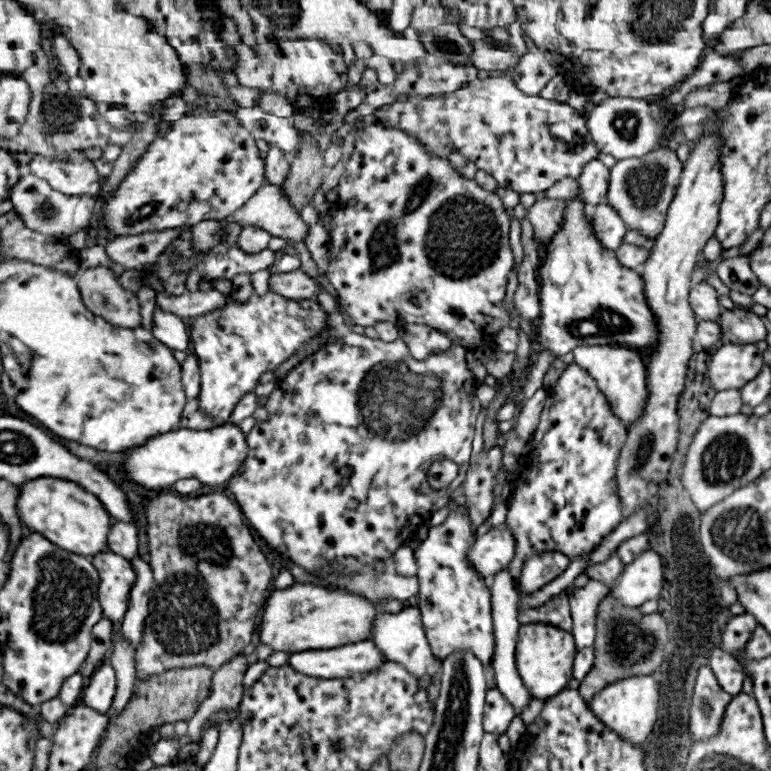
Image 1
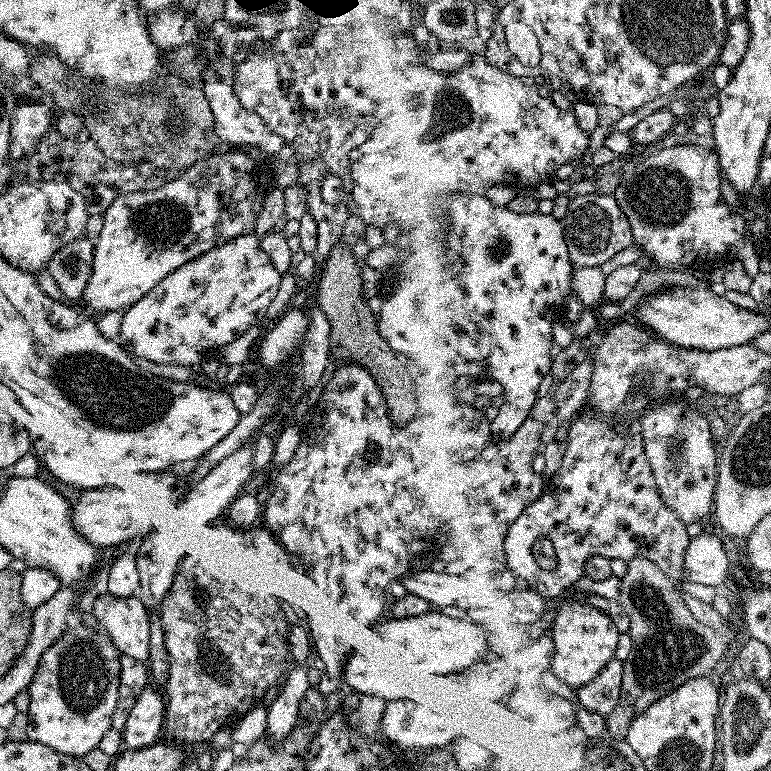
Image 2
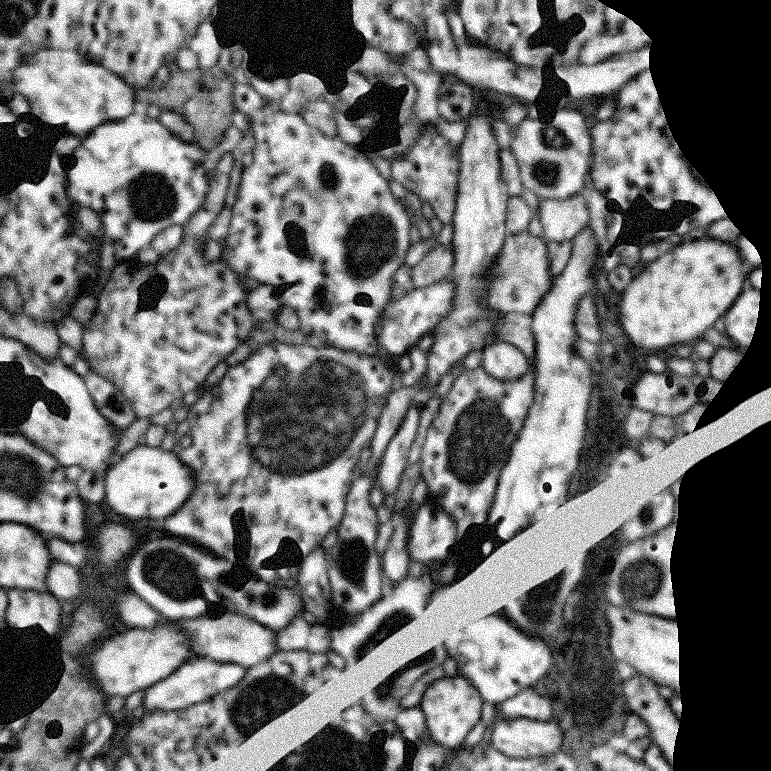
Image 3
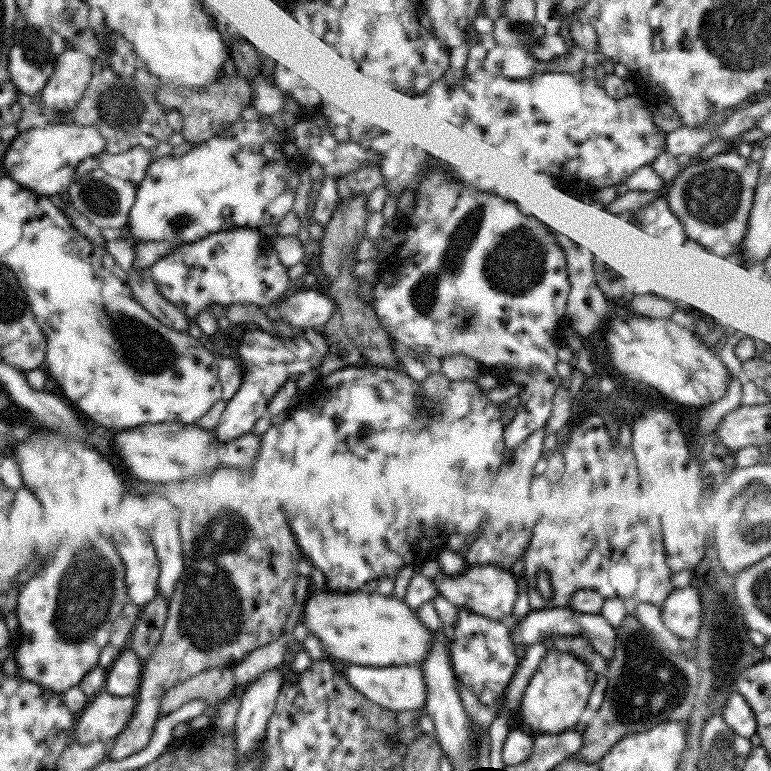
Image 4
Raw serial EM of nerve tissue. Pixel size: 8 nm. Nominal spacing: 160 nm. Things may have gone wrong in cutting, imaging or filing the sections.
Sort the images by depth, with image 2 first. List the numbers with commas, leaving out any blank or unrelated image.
2, 4, 1, 3

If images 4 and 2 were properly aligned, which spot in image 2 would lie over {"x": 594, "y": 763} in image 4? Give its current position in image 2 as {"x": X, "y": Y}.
{"x": 628, "y": 723}

